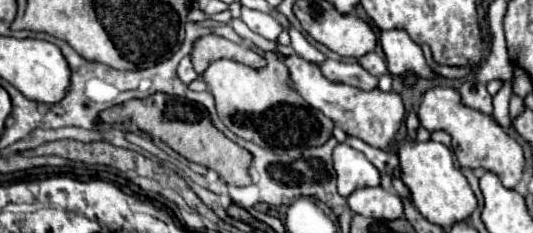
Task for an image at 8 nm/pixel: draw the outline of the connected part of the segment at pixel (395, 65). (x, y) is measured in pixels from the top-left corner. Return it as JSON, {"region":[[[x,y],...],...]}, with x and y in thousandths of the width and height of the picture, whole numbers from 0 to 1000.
{"region":[[[717,133],[709,159],[717,219],[724,236],[724,279],[735,322],[754,322],[762,305],[780,305],[795,339],[826,339],[826,313],[803,288],[788,193],[780,193],[762,133]]]}

